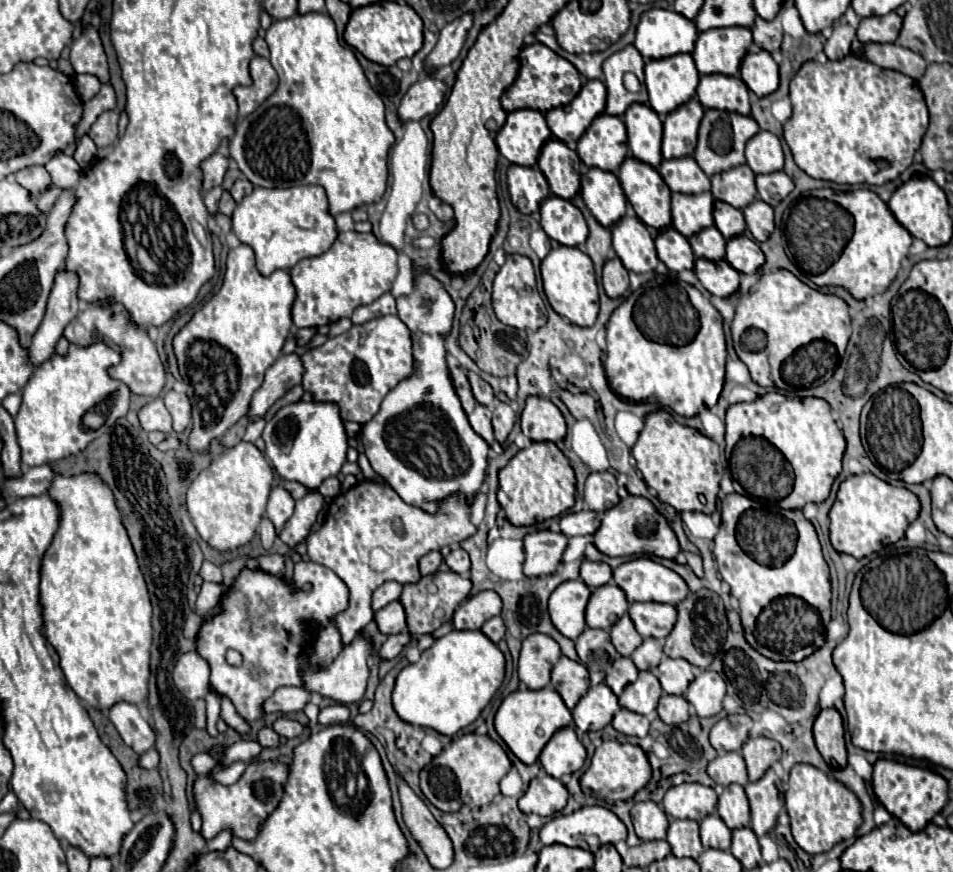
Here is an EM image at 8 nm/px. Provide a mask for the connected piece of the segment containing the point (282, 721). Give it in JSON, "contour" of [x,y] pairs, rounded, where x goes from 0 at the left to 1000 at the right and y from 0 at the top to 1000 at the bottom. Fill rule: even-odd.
{"contour":[[[291,823],[286,830],[286,837],[299,846],[312,846],[318,842],[318,833],[310,826],[303,826],[303,823]]]}

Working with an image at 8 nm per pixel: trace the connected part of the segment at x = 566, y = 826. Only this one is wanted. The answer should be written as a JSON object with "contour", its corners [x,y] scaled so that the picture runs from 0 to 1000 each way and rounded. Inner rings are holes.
{"contour":[[[614,924],[603,929],[597,936],[582,936],[568,950],[568,966],[570,968],[591,968],[591,970],[605,970],[612,975],[624,977],[633,968],[647,968],[650,963],[658,961],[656,945],[637,927],[631,924]]]}

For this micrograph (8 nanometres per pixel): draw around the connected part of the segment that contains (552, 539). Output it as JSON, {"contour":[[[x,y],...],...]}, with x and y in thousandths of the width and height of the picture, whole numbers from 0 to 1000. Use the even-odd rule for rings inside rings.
{"contour":[[[566,608],[551,615],[551,647],[549,658],[555,663],[574,661],[584,654],[595,628],[595,615],[578,608]]]}

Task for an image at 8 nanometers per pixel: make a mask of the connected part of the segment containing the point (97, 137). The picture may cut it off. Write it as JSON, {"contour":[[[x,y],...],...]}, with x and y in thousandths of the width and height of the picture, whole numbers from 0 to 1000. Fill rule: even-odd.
{"contour":[[[121,126],[108,128],[100,142],[93,149],[93,156],[98,158],[98,163],[102,165],[102,170],[114,170],[119,167],[119,163],[123,161],[123,138],[125,131]]]}

